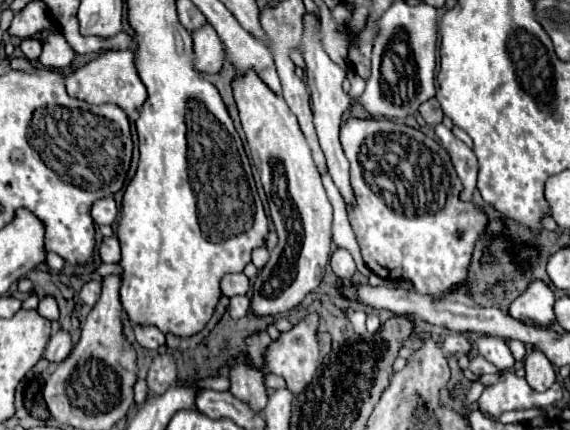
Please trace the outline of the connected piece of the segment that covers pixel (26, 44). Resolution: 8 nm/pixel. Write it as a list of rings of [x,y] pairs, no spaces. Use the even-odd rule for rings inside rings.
[[[23,39],[19,49],[23,51],[23,55],[29,61],[37,61],[37,57],[41,55],[41,41],[37,41],[37,39]]]

